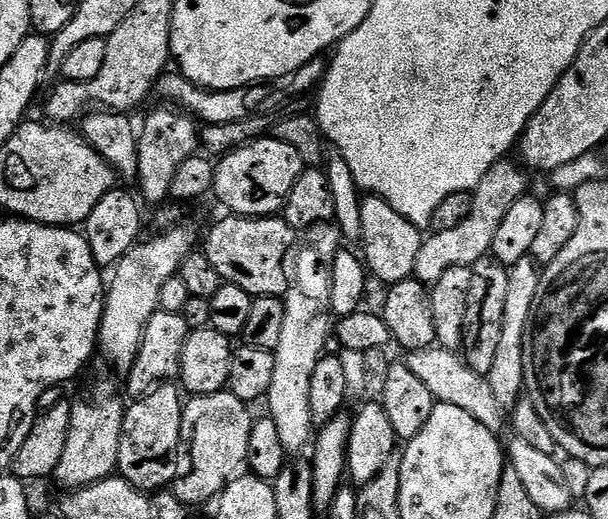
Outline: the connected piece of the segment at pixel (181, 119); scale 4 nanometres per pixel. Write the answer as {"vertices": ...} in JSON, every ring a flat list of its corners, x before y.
{"vertices":[[160,108,164,110,156,110,141,125,138,130,138,160,140,161,140,176,138,179,138,194,145,203,160,202,156,204,164,204,172,198,172,185,174,184,174,176,178,173,178,168,182,168,182,164,186,164,186,160,197,157,198,151,202,146,202,130,195,118,190,114,184,113,179,108]]}

